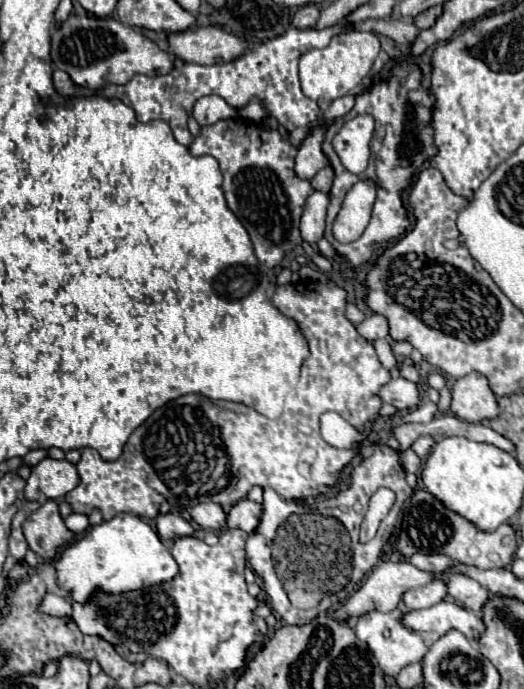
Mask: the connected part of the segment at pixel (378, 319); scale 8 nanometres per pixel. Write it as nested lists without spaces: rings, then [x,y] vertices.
[[[379,313],[369,315],[361,325],[357,325],[357,331],[367,339],[367,341],[375,341],[375,339],[383,339],[389,335],[387,329],[387,319]]]

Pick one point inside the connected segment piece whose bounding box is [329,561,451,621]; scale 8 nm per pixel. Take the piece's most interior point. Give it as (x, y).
(381, 591)

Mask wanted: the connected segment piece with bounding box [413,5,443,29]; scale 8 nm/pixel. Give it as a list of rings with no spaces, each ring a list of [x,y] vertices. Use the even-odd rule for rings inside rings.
[[[435,5],[435,7],[419,13],[417,17],[413,17],[413,23],[415,23],[419,29],[429,29],[429,27],[435,23],[435,19],[439,17],[439,13],[443,13],[443,5]]]

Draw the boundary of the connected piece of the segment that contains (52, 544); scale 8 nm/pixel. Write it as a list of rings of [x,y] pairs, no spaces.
[[[47,501],[37,511],[33,511],[23,523],[23,535],[29,549],[33,549],[41,559],[55,561],[61,545],[73,539],[73,533],[65,527],[57,501]]]

